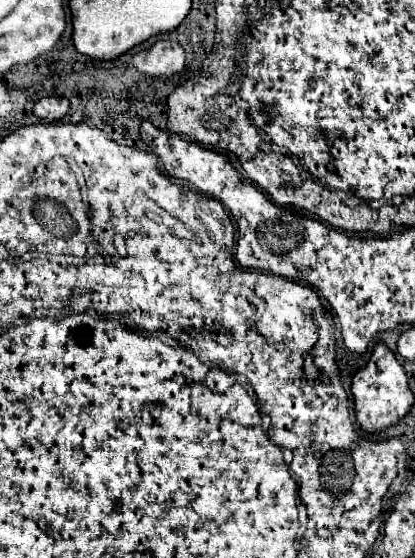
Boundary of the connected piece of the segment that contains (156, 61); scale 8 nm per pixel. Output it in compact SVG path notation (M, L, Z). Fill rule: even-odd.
M159 40L155 42L149 50L141 50L133 56L133 66L149 76L159 76L159 78L169 78L175 76L179 72L183 72L185 68L185 50L181 48L181 44L177 40Z

